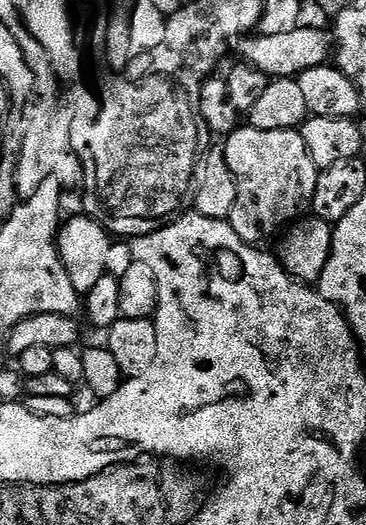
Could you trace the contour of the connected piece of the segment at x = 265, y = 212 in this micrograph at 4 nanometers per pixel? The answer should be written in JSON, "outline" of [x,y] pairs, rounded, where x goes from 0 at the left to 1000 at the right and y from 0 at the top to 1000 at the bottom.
{"outline":[[[656,238],[609,267],[607,282],[617,314],[648,356],[648,373],[617,423],[639,436],[639,444],[650,444],[658,459],[691,467],[719,465],[719,455],[732,455],[740,448],[762,450],[811,417],[844,408],[858,383],[858,352],[869,352],[874,326],[858,314],[817,248],[694,246],[683,238]]]}

